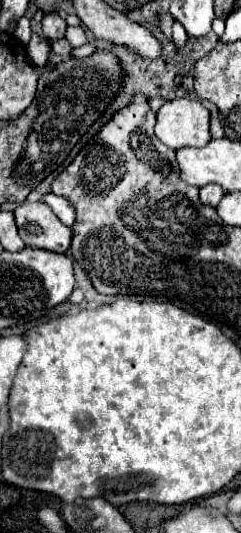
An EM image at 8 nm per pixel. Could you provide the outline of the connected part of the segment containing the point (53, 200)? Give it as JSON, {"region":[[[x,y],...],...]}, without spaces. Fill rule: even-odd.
{"region":[[[49,192],[49,194],[43,198],[43,202],[51,206],[51,210],[55,212],[55,216],[57,216],[67,228],[73,228],[73,224],[75,224],[75,210],[73,210],[73,206],[71,206],[71,202],[69,202],[67,198]]]}

